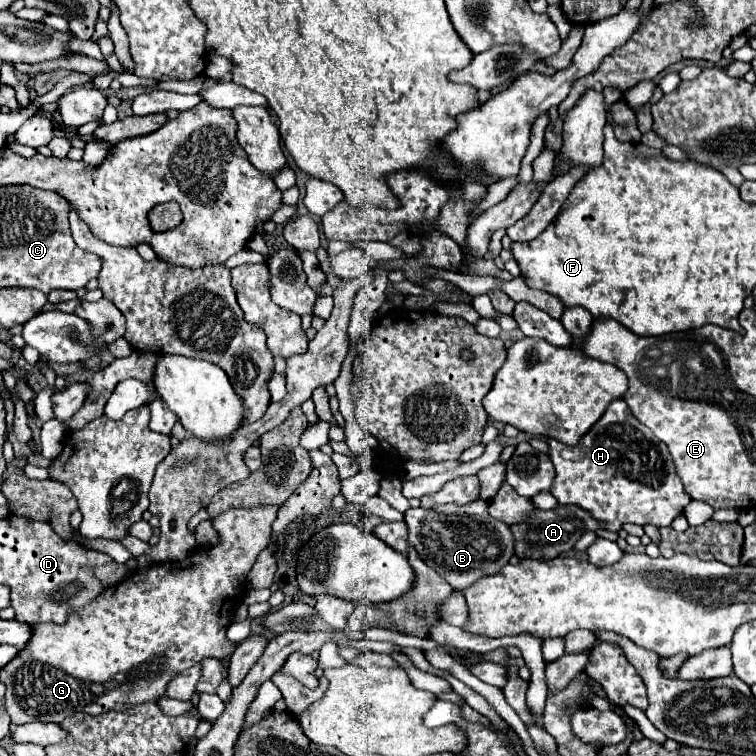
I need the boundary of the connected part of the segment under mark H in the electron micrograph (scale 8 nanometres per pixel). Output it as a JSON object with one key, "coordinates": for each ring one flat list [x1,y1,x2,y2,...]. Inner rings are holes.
{"coordinates":[[613,400,577,446,571,448,555,438,547,438,547,444,557,472,551,494,559,504,577,504,589,510,605,522,607,530,617,532,625,522,671,526,673,518,681,516,691,502,675,474,667,446,629,412,625,400],[565,452,573,452,577,460,567,458]]}

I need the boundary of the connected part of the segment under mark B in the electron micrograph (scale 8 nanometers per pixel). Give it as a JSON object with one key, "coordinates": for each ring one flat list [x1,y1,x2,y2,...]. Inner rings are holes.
{"coordinates":[[483,498,467,506,445,504,431,510,409,508,405,512,405,524,409,526,409,544,419,552,421,560,439,572,457,592,483,576,499,572,515,554,515,540,509,526,501,520,491,520,489,500]]}

